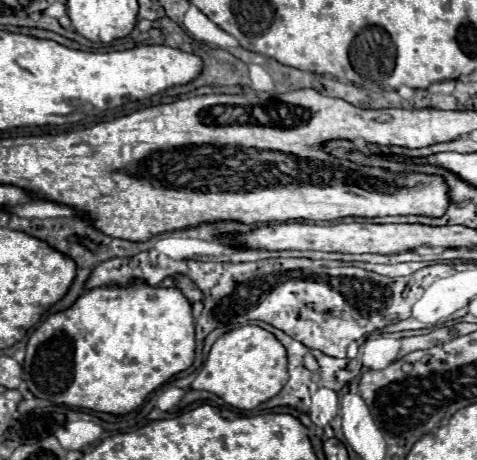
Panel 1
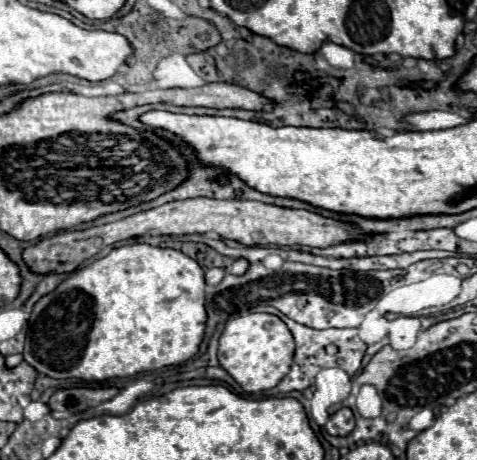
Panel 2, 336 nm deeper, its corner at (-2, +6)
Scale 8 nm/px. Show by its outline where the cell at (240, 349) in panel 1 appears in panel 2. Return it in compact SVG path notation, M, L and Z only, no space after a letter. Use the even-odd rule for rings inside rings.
M250 313L226 323L220 335L218 361L246 393L260 393L276 387L288 375L294 359L294 337L286 323L270 313Z

